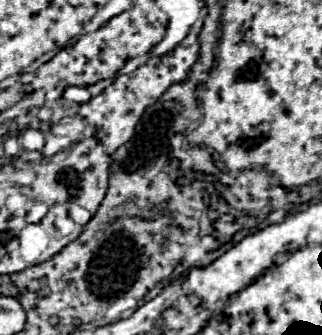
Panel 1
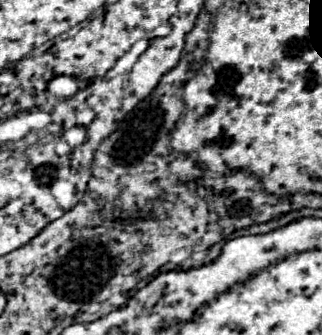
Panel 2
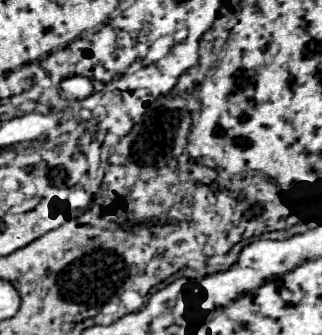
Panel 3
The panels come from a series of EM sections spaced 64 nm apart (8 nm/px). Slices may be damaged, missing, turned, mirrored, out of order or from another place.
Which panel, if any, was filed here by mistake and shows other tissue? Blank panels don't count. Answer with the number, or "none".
none

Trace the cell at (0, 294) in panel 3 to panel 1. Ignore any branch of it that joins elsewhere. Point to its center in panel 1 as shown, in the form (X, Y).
(0, 318)

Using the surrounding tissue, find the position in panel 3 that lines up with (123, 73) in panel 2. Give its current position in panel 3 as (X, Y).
(141, 74)

